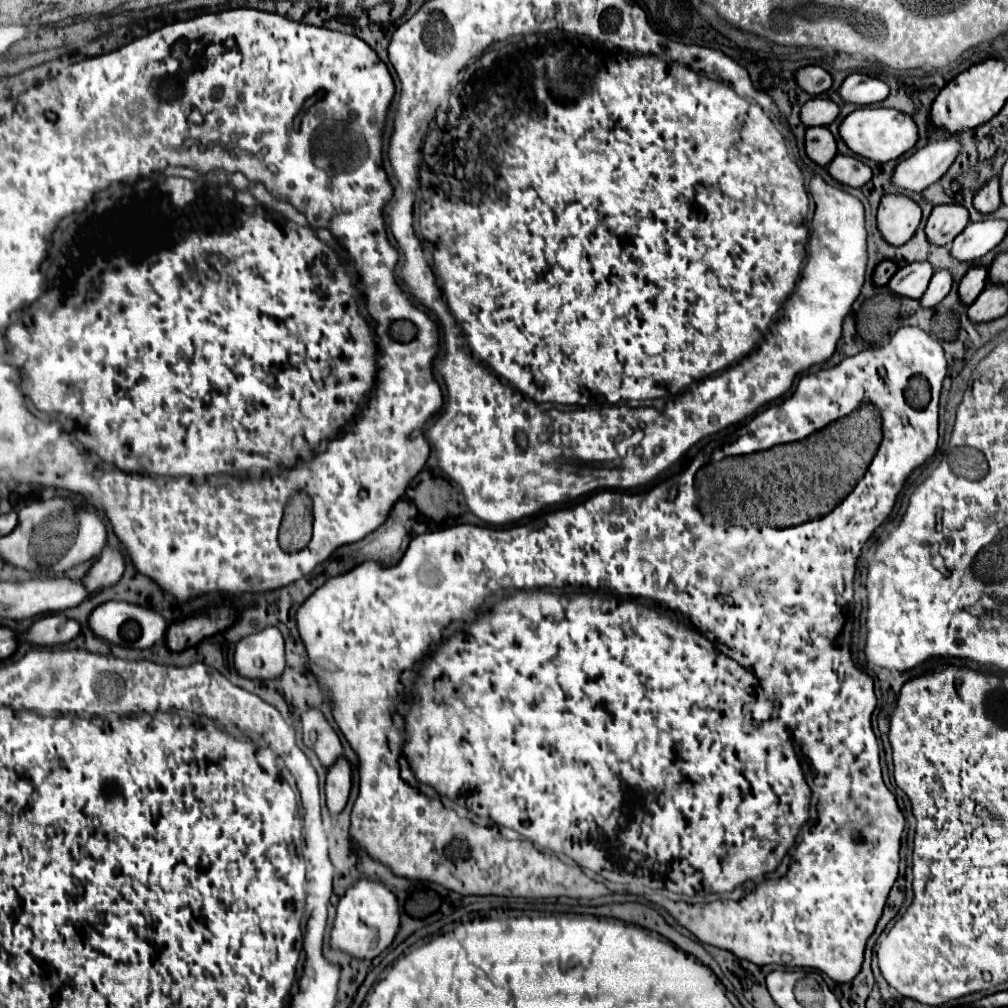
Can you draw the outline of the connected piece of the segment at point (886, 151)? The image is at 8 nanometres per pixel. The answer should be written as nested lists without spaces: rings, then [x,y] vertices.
[[[858,108],[842,120],[838,132],[854,154],[860,154],[874,162],[896,160],[904,152],[908,152],[918,140],[918,128],[912,118],[892,108]]]

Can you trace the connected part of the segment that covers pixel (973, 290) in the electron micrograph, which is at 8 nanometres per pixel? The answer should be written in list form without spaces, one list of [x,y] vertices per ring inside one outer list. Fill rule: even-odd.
[[[972,268],[972,270],[968,270],[966,276],[962,278],[960,286],[958,286],[960,302],[966,304],[966,306],[970,306],[978,298],[978,294],[984,290],[986,278],[988,278],[986,268]]]

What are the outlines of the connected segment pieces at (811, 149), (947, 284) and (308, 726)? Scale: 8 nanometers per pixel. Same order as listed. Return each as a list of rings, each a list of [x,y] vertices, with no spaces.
[[[814,126],[806,130],[804,148],[808,158],[814,160],[818,166],[828,166],[836,156],[834,136],[828,132],[828,128],[822,128],[822,126]]]
[[[946,270],[936,272],[928,284],[928,290],[920,298],[920,306],[934,308],[936,304],[940,304],[944,300],[944,296],[950,292],[950,288],[952,288],[952,276]]]
[[[306,710],[302,714],[302,742],[316,752],[326,770],[342,756],[340,738],[318,710]]]

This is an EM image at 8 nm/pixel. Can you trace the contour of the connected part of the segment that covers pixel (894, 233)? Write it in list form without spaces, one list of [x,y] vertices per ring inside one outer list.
[[[888,194],[882,198],[876,222],[882,238],[892,246],[902,246],[912,238],[920,224],[922,210],[906,196]]]

